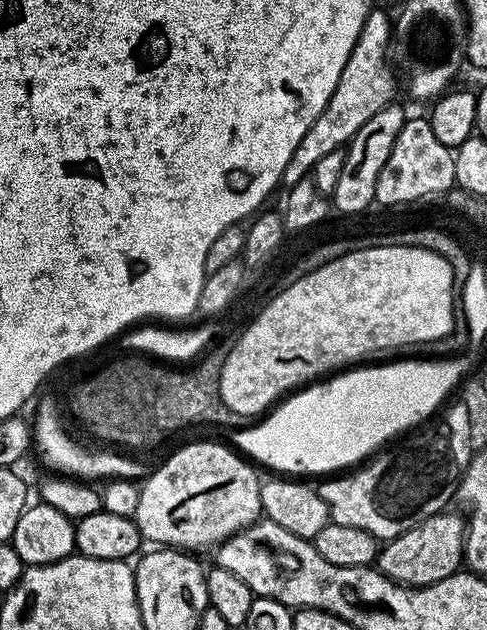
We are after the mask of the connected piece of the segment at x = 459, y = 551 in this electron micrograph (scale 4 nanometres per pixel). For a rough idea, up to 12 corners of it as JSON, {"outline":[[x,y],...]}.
{"outline":[[428,516],[377,551],[401,586],[459,573],[467,519]]}

